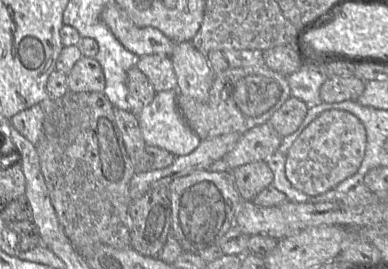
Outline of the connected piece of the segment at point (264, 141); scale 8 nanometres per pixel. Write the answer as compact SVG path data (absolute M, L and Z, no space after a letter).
M269 123L255 126L241 136L235 147L223 159L230 170L248 163L266 161L270 155L278 151L281 141L282 138Z

